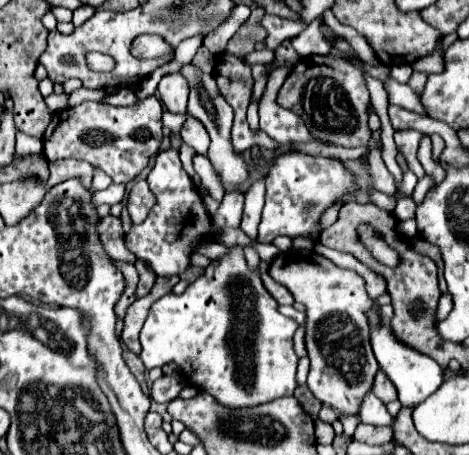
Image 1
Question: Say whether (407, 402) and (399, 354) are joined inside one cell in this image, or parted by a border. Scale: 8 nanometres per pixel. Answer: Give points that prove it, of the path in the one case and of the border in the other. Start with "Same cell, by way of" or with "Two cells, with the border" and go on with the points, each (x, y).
Same cell, by way of (407, 378)

